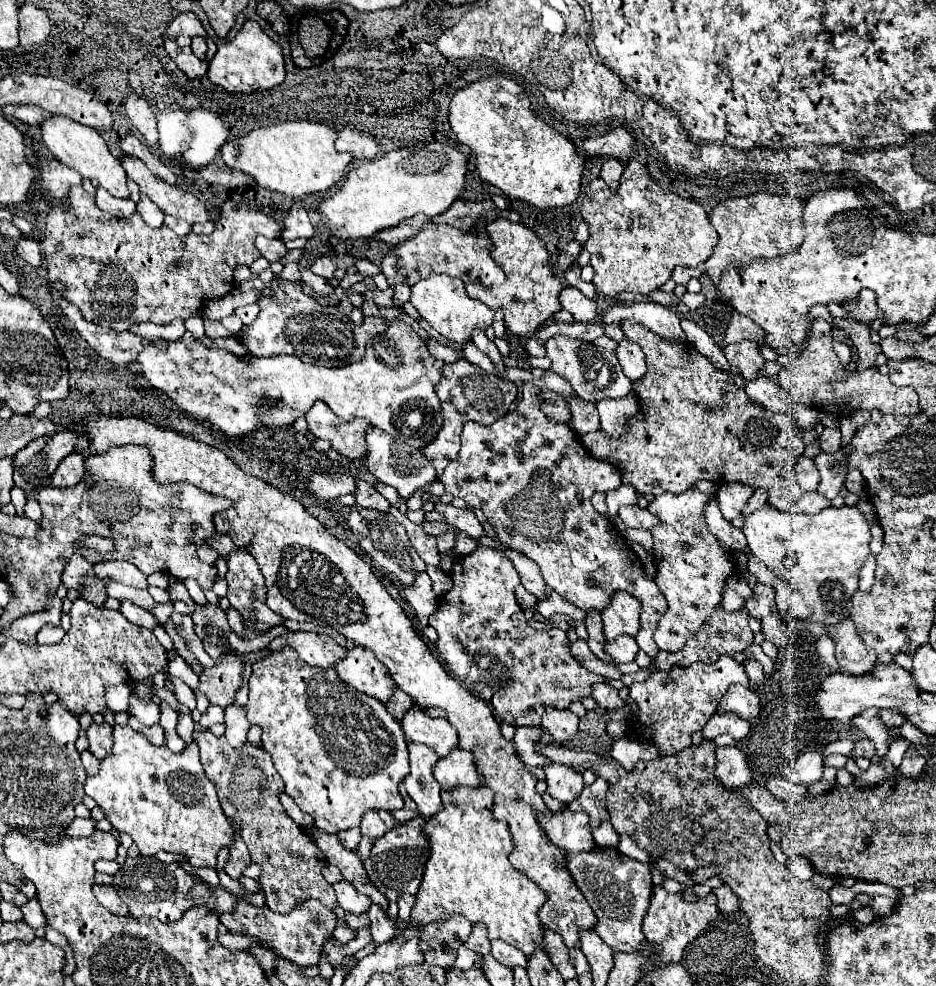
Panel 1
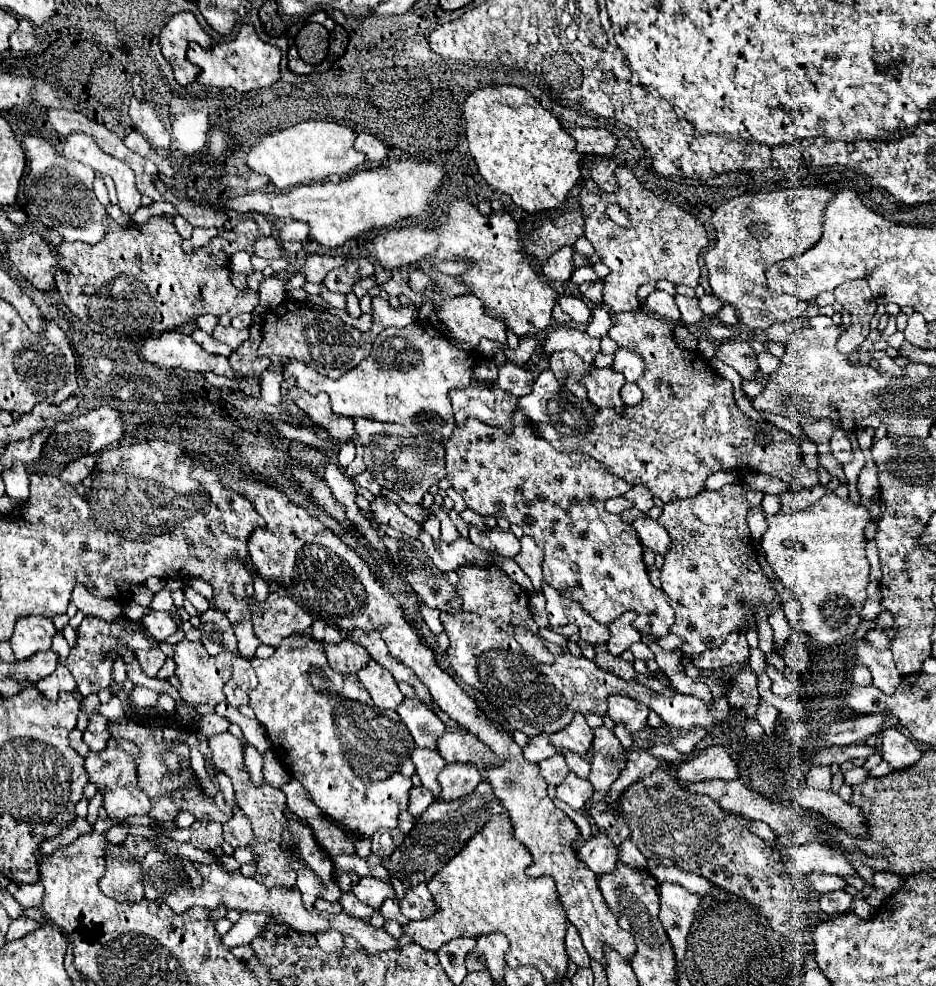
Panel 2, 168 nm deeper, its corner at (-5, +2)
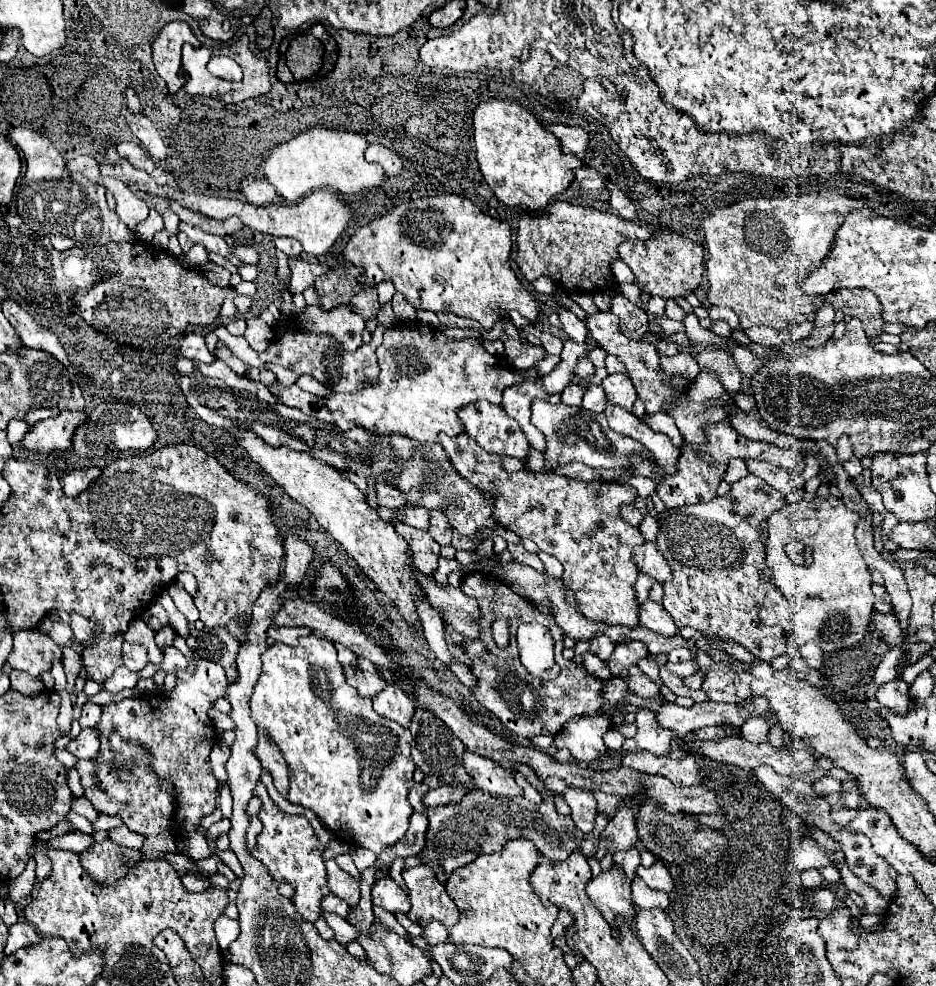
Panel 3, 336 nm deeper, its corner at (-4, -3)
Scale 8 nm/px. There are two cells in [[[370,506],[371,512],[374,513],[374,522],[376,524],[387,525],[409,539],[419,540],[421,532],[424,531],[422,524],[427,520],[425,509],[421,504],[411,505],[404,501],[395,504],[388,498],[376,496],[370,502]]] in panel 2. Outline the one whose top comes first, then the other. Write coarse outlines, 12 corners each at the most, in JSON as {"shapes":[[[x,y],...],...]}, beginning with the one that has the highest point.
{"shapes":[[[388,498],[370,502],[376,524],[419,540],[422,523],[413,521]],[[404,501],[398,505],[403,513],[413,521],[423,522],[425,509],[419,503],[411,505]]]}

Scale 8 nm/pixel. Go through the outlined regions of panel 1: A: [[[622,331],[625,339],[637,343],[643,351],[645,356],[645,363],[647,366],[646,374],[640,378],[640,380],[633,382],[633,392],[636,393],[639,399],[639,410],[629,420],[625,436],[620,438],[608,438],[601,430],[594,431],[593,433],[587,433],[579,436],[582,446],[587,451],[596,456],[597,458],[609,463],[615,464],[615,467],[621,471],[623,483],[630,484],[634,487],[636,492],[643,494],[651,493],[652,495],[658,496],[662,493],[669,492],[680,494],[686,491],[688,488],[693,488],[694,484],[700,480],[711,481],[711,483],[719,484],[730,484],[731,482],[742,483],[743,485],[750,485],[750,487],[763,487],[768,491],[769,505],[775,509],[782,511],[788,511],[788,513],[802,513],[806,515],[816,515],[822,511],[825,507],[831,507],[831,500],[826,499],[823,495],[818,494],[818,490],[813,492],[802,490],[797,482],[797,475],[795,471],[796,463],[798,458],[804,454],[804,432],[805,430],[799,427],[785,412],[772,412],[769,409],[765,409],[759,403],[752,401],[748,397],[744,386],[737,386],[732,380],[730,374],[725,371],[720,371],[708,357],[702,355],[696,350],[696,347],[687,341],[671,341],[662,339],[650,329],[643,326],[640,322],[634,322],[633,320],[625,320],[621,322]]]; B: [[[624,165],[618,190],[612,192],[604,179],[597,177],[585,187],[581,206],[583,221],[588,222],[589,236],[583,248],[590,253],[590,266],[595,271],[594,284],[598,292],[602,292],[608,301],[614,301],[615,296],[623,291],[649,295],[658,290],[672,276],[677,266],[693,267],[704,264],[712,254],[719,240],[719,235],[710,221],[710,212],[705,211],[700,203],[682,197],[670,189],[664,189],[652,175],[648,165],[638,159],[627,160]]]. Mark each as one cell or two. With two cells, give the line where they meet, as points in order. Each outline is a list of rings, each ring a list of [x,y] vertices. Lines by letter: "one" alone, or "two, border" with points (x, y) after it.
A: one
B: one

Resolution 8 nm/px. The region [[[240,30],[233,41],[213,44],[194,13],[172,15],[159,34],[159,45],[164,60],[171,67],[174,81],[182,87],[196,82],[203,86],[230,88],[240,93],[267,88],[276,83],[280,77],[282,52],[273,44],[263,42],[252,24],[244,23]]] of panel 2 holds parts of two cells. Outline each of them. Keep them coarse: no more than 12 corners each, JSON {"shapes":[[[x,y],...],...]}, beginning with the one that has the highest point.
{"shapes":[[[194,13],[172,15],[159,34],[163,58],[182,87],[199,67],[186,59],[189,43],[213,41]],[[252,24],[189,43],[196,83],[240,93],[279,80],[282,52]]]}

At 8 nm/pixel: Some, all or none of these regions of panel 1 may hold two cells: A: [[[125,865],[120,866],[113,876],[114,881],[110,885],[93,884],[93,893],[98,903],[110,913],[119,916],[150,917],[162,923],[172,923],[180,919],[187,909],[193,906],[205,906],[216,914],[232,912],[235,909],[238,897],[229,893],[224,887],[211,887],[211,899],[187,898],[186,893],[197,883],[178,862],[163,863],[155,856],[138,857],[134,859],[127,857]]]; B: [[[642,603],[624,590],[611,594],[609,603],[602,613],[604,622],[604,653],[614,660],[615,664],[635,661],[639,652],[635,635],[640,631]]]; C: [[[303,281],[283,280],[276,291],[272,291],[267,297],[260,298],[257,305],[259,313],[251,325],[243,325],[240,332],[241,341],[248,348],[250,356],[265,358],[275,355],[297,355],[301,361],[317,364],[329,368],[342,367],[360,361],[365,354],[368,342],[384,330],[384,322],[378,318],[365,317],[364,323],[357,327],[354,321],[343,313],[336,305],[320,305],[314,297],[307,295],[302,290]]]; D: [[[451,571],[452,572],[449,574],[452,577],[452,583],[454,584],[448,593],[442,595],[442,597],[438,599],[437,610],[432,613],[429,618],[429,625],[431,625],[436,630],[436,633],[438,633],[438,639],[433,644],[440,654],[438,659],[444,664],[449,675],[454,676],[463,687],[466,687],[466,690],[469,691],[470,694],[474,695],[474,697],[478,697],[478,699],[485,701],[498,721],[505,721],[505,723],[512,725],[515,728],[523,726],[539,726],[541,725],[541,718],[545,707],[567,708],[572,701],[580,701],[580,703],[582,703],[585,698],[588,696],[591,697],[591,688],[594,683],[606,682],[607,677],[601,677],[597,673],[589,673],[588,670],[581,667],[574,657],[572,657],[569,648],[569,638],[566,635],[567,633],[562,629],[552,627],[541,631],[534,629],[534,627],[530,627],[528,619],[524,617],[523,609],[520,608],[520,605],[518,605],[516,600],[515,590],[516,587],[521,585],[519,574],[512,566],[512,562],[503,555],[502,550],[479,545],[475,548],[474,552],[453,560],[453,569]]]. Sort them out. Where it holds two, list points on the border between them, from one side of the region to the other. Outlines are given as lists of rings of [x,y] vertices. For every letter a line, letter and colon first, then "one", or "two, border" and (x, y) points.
A: two, border (111, 885), (126, 905), (128, 913)
B: two, border (634, 637), (628, 634), (621, 634), (613, 640), (606, 641)
C: one
D: one

